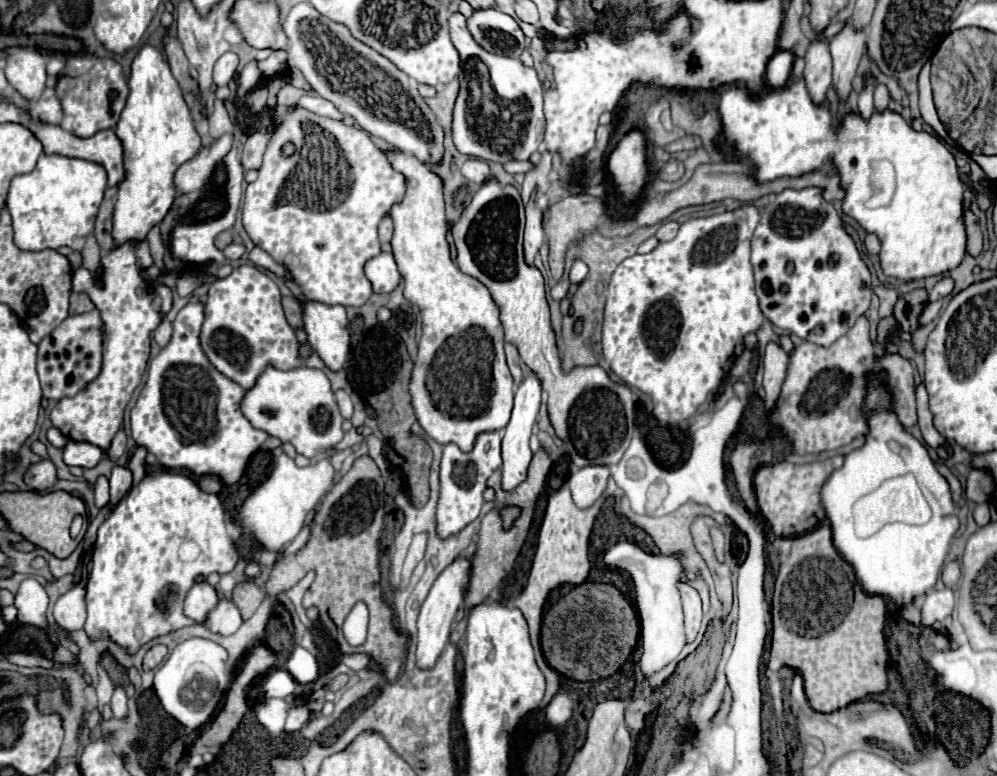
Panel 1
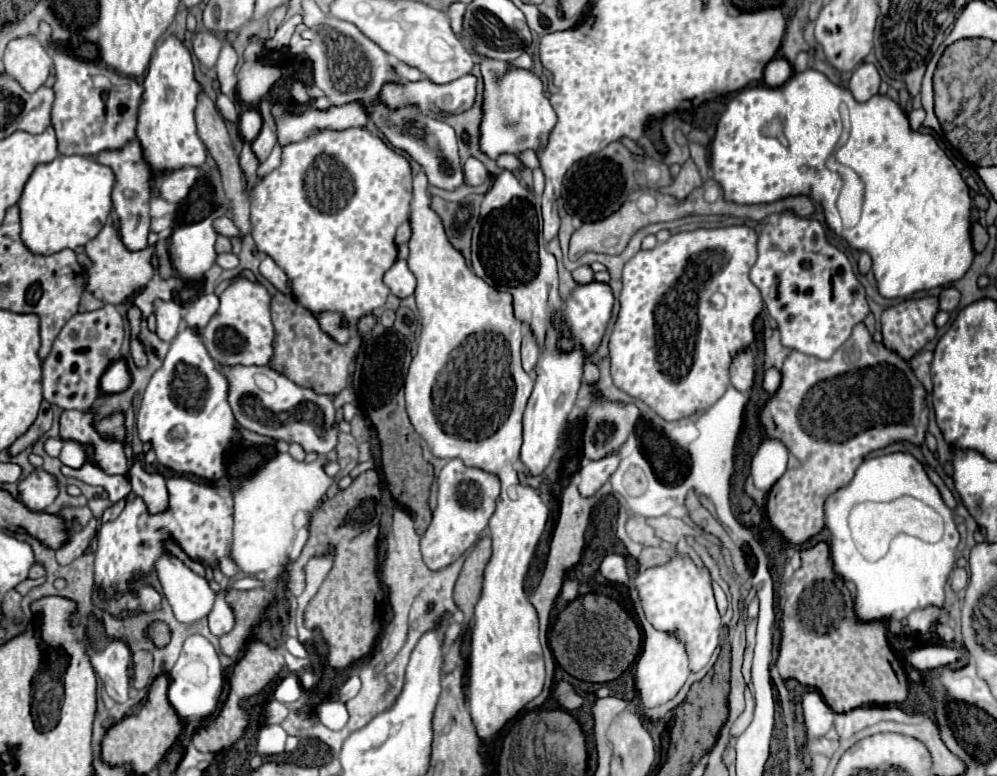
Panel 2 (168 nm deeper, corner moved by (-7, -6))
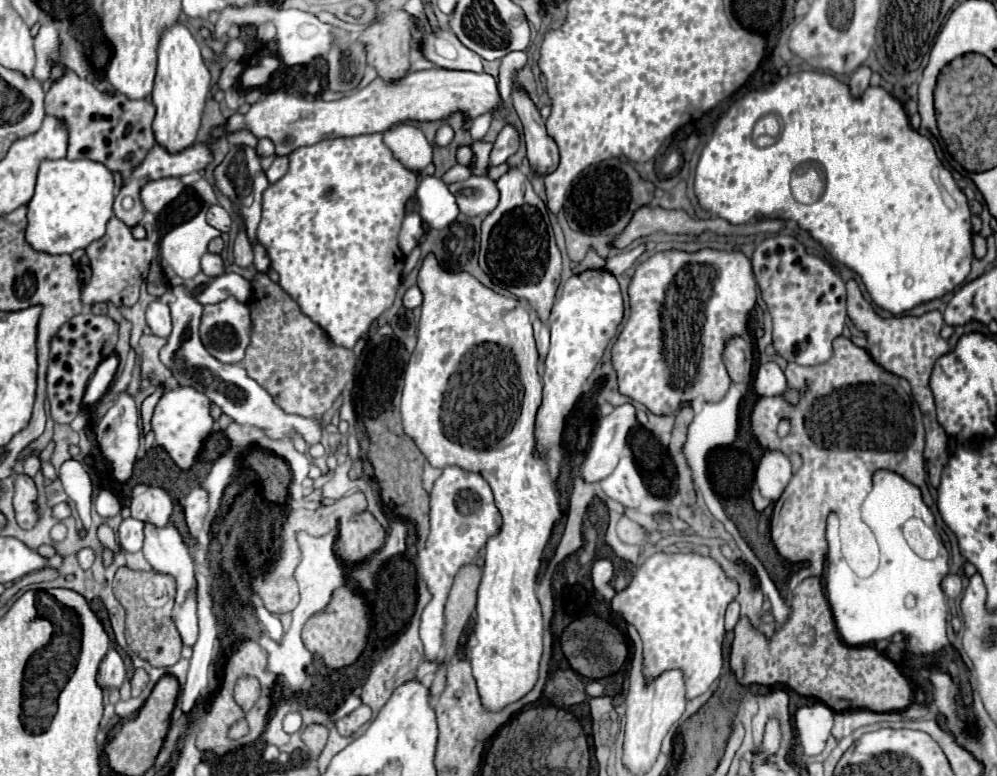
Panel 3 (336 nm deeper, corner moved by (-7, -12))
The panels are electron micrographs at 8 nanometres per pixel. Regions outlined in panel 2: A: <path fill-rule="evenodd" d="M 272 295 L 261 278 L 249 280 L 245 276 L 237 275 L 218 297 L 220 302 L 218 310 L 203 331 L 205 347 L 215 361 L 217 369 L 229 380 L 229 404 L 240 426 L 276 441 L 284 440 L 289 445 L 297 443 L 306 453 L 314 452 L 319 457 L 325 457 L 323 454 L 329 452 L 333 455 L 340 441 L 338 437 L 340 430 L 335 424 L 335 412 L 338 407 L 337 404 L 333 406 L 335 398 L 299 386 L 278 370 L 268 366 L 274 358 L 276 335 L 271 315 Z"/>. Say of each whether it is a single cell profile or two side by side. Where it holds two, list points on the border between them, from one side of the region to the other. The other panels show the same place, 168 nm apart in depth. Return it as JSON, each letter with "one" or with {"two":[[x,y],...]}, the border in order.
{"A":{"two":[[216,365],[219,364],[227,367],[240,364],[267,366]]}}

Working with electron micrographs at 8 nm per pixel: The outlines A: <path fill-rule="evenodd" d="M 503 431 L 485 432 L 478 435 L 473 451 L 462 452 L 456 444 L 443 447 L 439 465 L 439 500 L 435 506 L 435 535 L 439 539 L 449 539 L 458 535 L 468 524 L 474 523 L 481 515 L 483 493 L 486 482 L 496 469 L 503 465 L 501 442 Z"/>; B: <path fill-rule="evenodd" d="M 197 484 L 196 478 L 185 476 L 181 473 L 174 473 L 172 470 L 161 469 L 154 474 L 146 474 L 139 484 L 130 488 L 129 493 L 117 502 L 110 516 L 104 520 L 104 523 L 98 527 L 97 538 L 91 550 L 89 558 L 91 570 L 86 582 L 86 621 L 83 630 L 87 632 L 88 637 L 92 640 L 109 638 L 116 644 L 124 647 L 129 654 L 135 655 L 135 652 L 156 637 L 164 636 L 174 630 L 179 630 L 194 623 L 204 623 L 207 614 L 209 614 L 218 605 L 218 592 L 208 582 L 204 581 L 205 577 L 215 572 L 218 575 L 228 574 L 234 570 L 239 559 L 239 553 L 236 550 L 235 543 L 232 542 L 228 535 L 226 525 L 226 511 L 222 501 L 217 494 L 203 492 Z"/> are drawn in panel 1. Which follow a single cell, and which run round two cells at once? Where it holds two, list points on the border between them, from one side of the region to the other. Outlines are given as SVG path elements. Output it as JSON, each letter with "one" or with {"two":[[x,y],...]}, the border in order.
{"A":"one","B":{"two":[[202,579],[199,578],[187,590],[182,604],[183,613],[194,622]]}}

